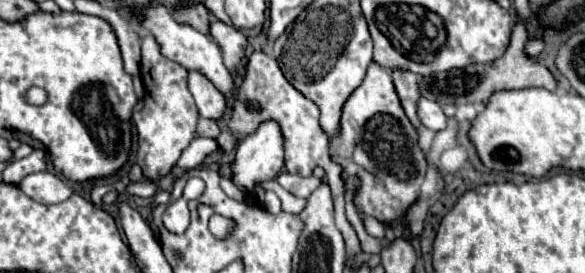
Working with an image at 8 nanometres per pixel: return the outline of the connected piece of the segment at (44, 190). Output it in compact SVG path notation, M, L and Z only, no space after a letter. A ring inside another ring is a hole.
M52 172L28 174L22 178L22 182L18 186L22 188L24 194L28 194L30 198L34 198L36 202L42 202L42 204L64 202L72 194L72 190Z

